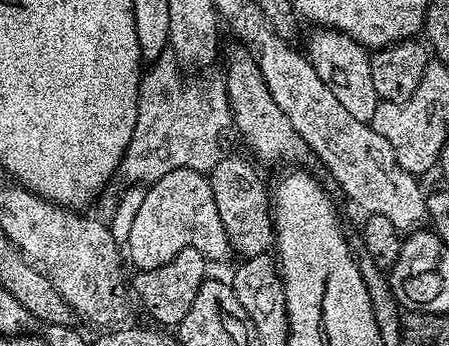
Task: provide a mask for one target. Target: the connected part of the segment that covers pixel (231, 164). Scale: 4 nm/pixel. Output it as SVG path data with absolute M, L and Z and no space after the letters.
M222 155L207 176L232 251L241 258L266 255L275 244L271 192L267 184L265 188L260 174L253 169L254 161L249 160L244 160L241 156Z

